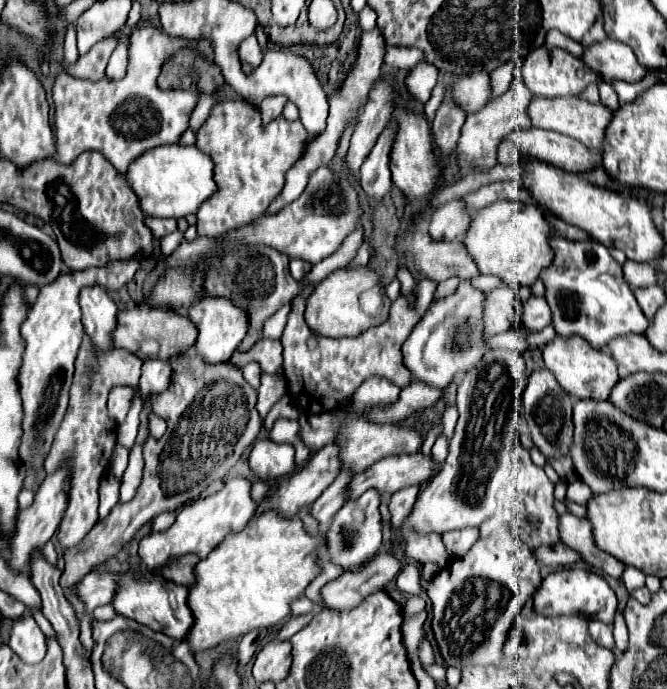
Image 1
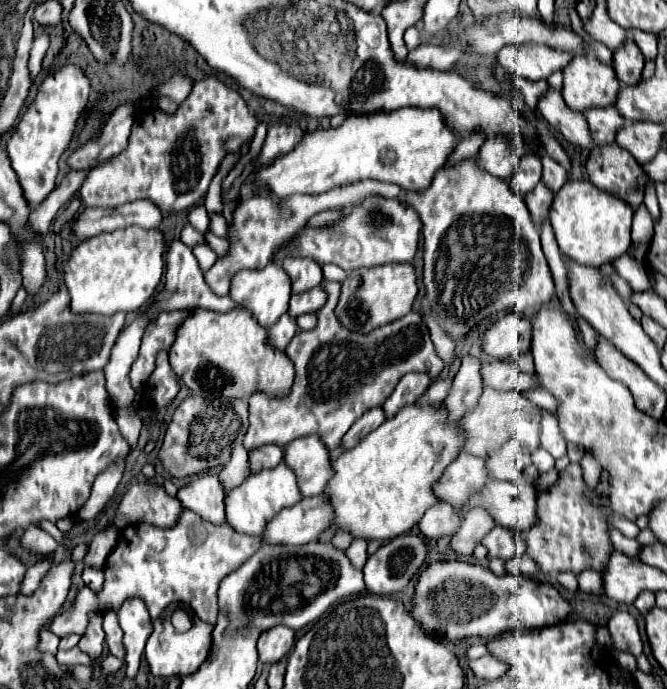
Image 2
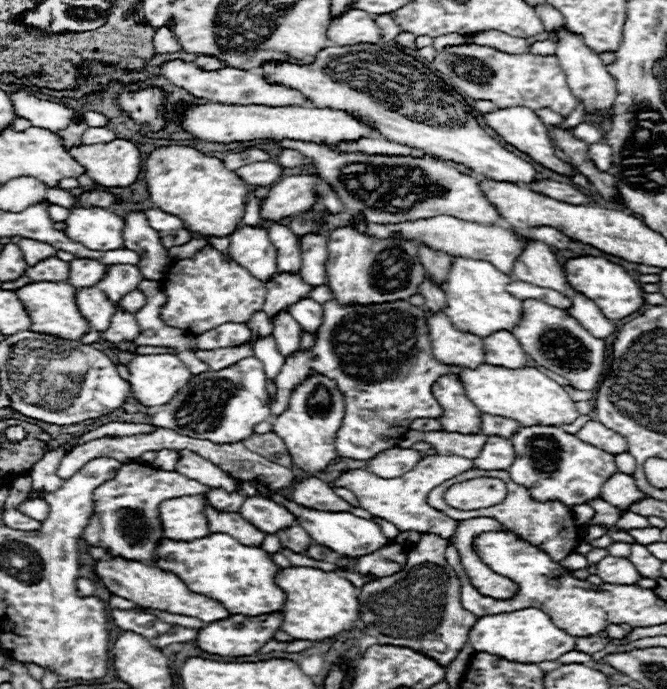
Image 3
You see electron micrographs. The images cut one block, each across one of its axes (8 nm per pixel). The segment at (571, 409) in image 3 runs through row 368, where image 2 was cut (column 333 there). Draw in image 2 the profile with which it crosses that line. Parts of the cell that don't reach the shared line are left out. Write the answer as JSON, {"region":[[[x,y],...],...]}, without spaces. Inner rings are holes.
{"region":[[[406,406],[404,410],[400,410],[400,414],[396,414],[396,418],[380,424],[374,432],[360,440],[360,444],[356,444],[352,450],[344,452],[338,460],[332,462],[334,474],[322,494],[328,498],[332,510],[336,512],[332,524],[318,536],[318,542],[330,542],[340,530],[348,532],[354,540],[366,542],[390,540],[404,532],[410,532],[420,522],[424,512],[432,504],[440,502],[432,494],[432,482],[436,482],[436,478],[440,478],[440,474],[444,472],[444,466],[448,466],[448,462],[452,462],[452,458],[460,454],[458,438],[460,434],[456,434],[456,422],[452,426],[440,426],[440,418],[432,414],[430,406]]]}

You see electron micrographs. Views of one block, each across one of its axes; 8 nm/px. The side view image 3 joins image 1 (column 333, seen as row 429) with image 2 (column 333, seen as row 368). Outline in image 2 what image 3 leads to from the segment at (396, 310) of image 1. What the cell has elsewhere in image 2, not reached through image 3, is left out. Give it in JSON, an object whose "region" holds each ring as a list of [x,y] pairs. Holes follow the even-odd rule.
{"region":[[[324,280],[324,292],[326,304],[316,312],[316,328],[298,332],[284,350],[296,370],[290,394],[274,398],[266,392],[254,392],[248,400],[250,428],[244,436],[246,450],[262,444],[286,446],[308,434],[320,436],[328,450],[336,450],[342,436],[366,410],[384,404],[400,376],[424,372],[436,380],[444,368],[420,314],[410,312],[370,334],[358,334],[344,330],[340,322],[336,322],[334,308],[340,296],[340,284]]]}

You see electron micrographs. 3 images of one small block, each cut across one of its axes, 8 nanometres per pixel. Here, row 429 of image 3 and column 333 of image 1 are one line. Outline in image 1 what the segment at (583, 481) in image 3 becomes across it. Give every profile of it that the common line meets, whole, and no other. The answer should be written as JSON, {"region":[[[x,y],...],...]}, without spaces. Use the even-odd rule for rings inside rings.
{"region":[[[366,490],[362,494],[362,498],[356,500],[348,500],[342,510],[334,516],[330,528],[328,528],[328,554],[332,558],[332,562],[344,566],[344,568],[352,568],[352,566],[360,566],[362,562],[370,560],[376,550],[380,548],[380,532],[382,532],[382,520],[380,520],[380,504],[382,504],[382,494],[378,490]],[[356,508],[364,508],[366,510],[366,518],[364,522],[354,522],[352,518],[352,510]]]}

